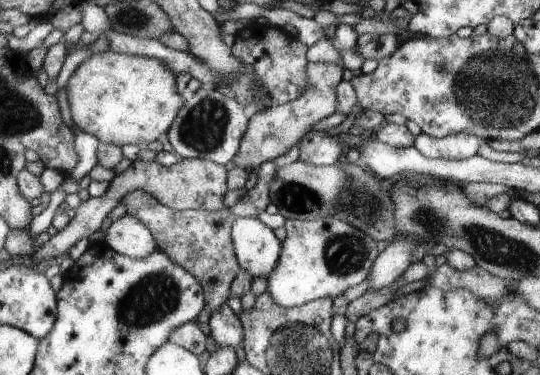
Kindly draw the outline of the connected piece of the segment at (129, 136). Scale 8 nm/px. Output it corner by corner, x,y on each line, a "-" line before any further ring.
113,51
91,54
75,69
65,88
75,127
95,136
100,143
119,147
157,140
171,129
185,103
177,90
175,74
159,59

